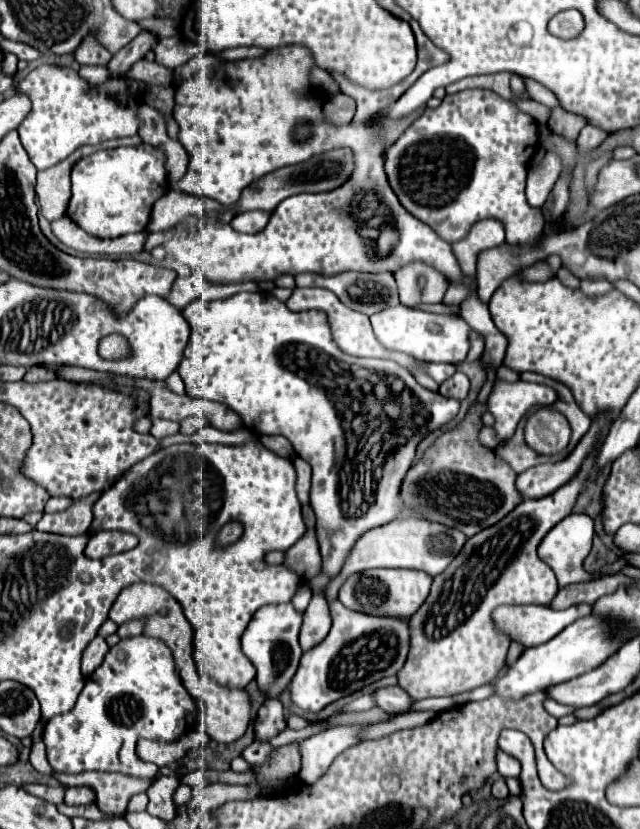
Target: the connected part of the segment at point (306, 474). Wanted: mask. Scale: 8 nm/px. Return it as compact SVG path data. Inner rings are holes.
M299 456L293 458L293 464L295 464L295 470L297 470L297 496L299 496L299 502L307 508L309 506L309 484L311 484L311 466L301 460Z

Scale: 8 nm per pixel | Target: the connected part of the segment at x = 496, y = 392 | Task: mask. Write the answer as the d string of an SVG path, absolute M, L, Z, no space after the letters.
M495 380L487 400L487 408L495 418L493 428L499 442L507 442L513 436L517 422L527 414L531 406L551 406L555 400L557 392L551 386L525 380Z

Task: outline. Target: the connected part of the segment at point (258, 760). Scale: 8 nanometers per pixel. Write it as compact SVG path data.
M255 740L255 742L242 751L241 755L251 767L260 766L269 760L273 749L268 742Z

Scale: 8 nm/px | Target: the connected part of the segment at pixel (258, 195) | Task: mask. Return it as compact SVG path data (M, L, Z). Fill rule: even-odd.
M335 148L327 150L323 154L315 154L305 162L293 164L293 166L283 166L279 170L273 170L265 174L265 178L257 178L253 184L249 184L243 192L239 202L233 206L235 212L247 212L247 210L273 210L281 200L301 194L301 192L327 192L337 186L341 186L349 174L353 172L353 156L349 148ZM251 194L253 194L253 208L251 208ZM241 204L241 208L239 208Z

